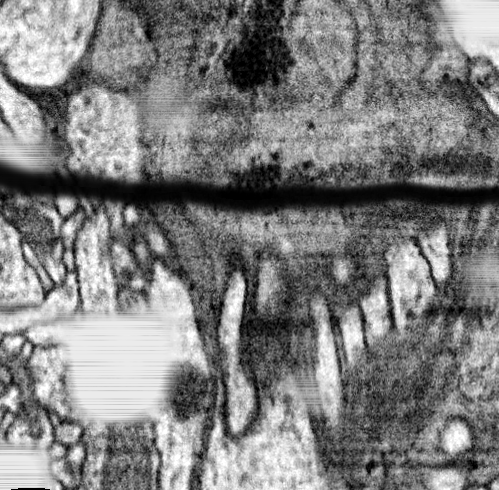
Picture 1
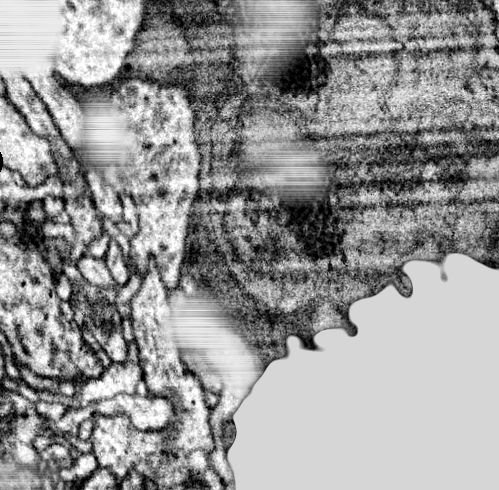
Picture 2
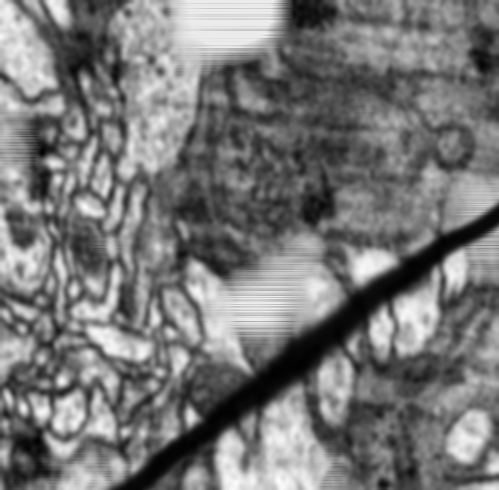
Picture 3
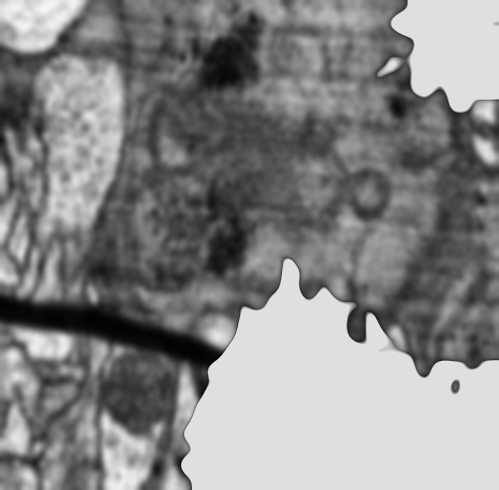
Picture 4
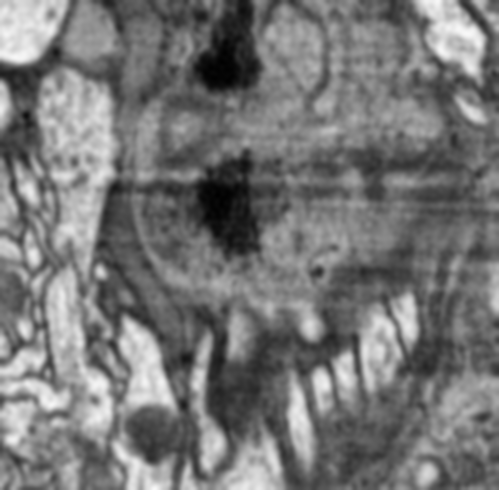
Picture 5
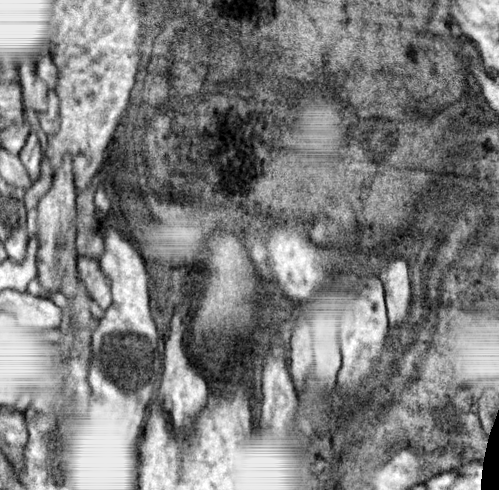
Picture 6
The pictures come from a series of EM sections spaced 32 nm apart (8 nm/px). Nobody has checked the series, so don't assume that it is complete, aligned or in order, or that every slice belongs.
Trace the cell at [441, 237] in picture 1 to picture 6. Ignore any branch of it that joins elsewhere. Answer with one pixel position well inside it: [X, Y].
[394, 277]

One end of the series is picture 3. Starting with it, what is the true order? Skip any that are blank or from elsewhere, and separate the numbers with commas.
3, 4, 6, 2, 5, 1

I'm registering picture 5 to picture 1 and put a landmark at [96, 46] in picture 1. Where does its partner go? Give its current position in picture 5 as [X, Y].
[68, 30]

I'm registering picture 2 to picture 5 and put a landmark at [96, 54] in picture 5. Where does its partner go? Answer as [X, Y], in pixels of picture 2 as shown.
[168, 68]

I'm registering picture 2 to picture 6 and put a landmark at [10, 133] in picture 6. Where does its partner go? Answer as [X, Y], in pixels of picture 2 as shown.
[89, 241]

